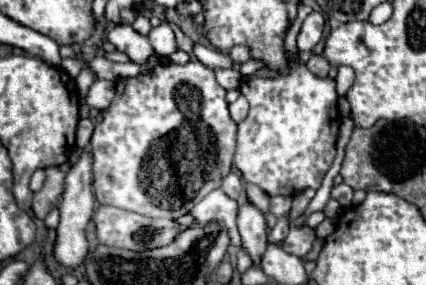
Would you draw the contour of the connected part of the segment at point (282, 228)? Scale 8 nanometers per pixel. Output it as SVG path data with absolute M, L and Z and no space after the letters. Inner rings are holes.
M280 218L278 224L270 230L268 240L270 240L270 244L282 244L286 234L288 234L288 218Z

